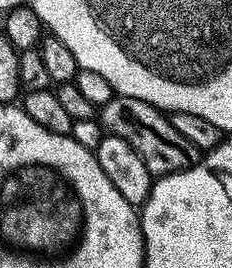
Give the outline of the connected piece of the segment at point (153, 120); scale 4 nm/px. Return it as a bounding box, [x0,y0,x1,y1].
[97,95,197,177]

